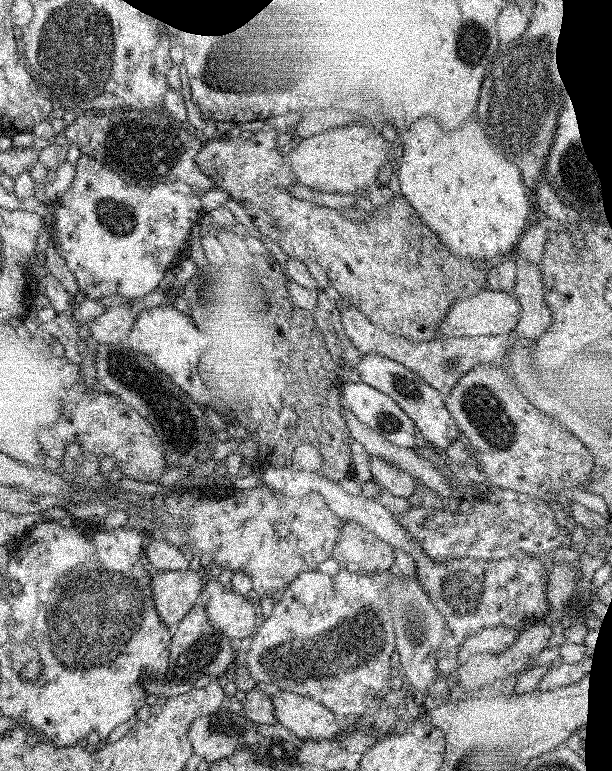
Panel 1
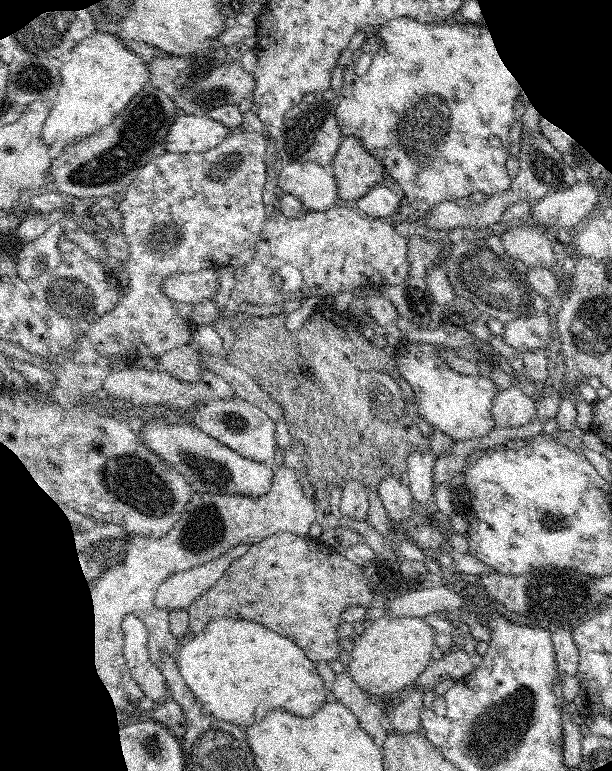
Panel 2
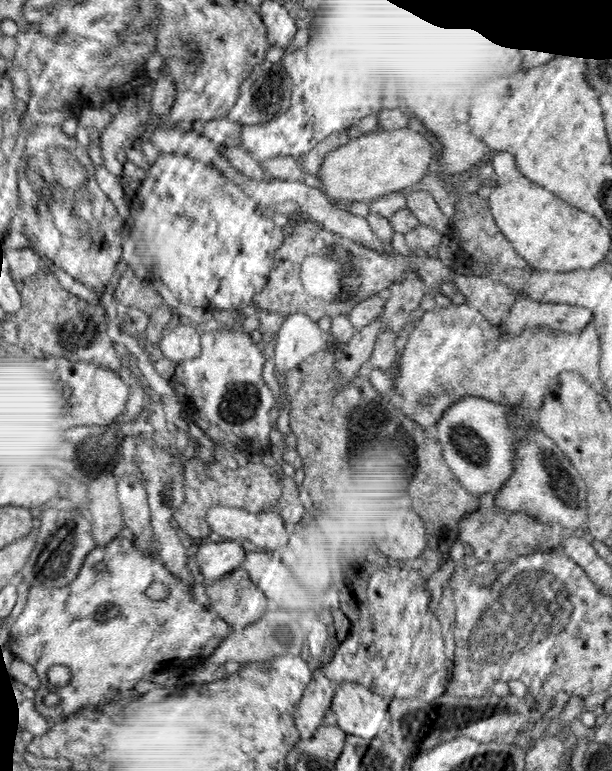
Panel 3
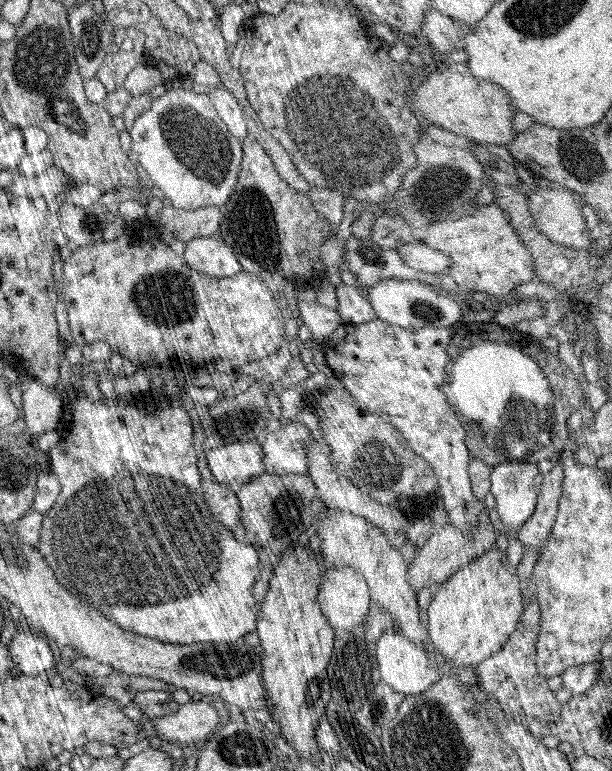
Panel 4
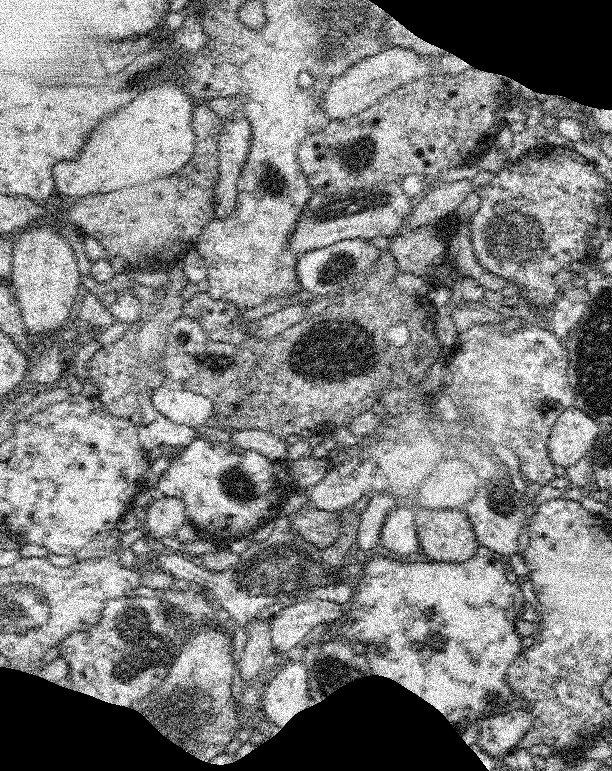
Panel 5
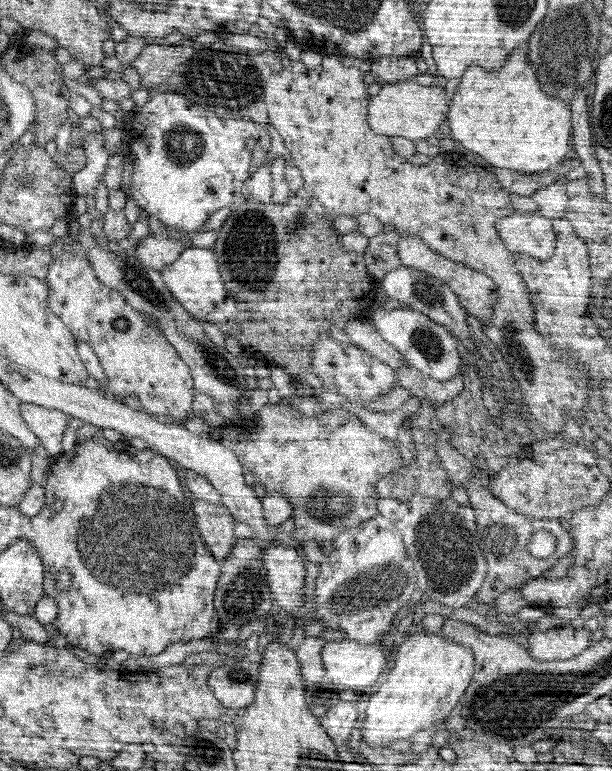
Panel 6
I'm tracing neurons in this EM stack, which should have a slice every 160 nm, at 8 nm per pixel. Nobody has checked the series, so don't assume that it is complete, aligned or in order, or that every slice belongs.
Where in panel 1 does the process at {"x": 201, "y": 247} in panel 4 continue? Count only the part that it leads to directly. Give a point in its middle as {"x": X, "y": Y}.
{"x": 172, "y": 340}

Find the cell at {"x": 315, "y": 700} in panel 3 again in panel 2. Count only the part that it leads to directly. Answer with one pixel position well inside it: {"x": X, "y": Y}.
{"x": 195, "y": 210}

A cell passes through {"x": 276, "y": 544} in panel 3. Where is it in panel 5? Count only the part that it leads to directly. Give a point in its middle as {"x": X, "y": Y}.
{"x": 371, "y": 525}

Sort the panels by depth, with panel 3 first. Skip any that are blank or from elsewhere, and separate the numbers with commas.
3, 5, 2, 1, 6, 4

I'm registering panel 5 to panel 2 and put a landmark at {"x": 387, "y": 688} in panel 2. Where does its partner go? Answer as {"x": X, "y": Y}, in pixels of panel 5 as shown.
{"x": 23, "y": 227}

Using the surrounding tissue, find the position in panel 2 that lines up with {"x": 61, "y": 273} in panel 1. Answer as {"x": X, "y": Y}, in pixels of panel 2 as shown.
{"x": 581, "y": 464}

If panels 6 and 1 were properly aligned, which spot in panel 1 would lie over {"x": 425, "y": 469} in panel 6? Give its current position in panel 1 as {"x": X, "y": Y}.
{"x": 380, "y": 524}

